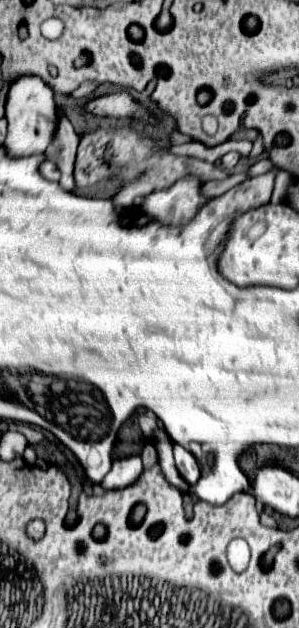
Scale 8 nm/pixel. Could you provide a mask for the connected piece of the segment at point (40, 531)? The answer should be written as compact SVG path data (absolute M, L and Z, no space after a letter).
M34 519L27 525L27 534L35 541L41 539L45 531L45 524L40 519Z

